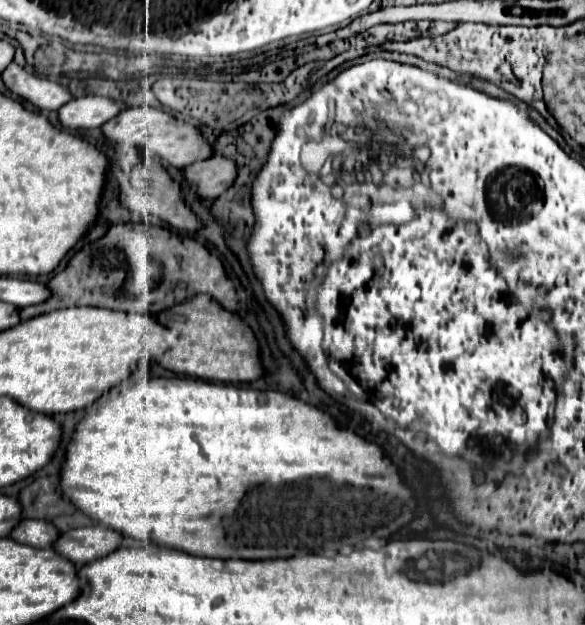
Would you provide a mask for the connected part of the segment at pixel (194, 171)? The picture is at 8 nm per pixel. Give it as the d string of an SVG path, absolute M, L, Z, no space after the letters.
M215 155L185 167L185 177L201 199L217 199L237 179L237 163L229 157Z

